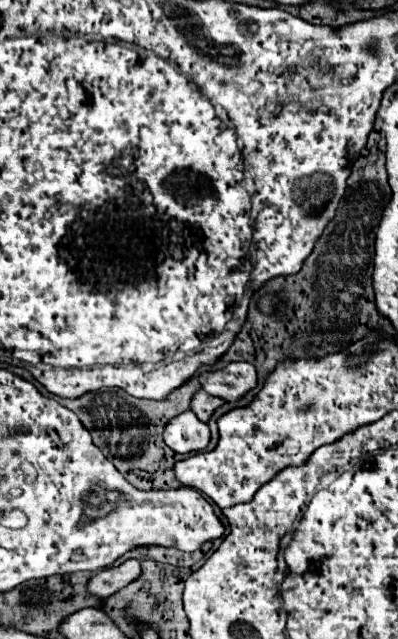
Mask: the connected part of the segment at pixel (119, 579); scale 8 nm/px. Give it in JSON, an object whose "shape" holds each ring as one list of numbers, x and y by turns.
{"shape":[[126,560,120,566,112,566,112,568,98,572,90,580,90,594,98,594,100,598,108,598,108,596,116,594,118,590,122,590,122,586,128,586,130,582,140,578,140,574,142,574,140,562]]}

